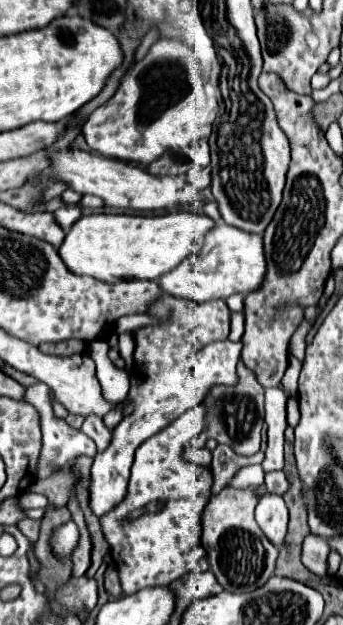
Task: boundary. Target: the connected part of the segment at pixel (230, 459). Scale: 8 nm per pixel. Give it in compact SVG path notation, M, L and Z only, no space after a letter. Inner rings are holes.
M217 445L212 451L212 462L210 464L213 473L213 485L211 493L218 494L229 485L229 481L235 477L235 473L247 465L261 463L264 459L264 452L259 451L253 457L239 457L231 447Z

